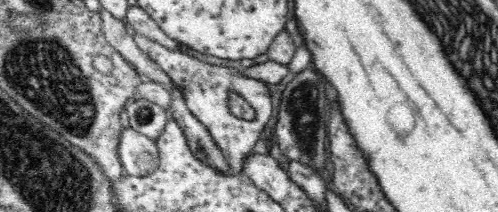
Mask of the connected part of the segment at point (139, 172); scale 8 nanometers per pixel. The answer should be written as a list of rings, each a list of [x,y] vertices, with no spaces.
[[[131,127],[122,128],[118,148],[123,174],[142,177],[157,168],[156,142]]]

